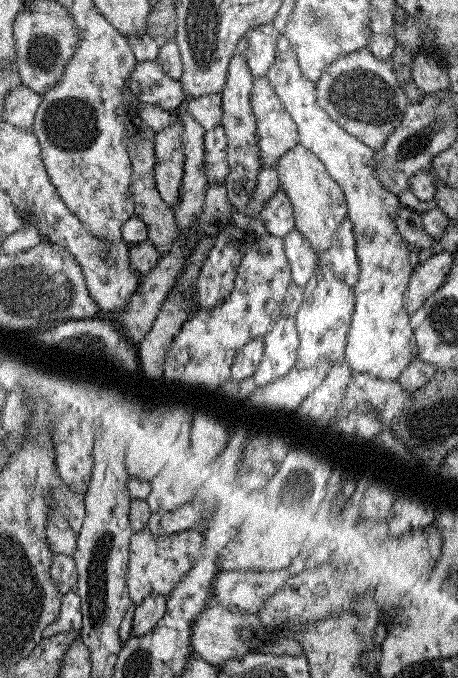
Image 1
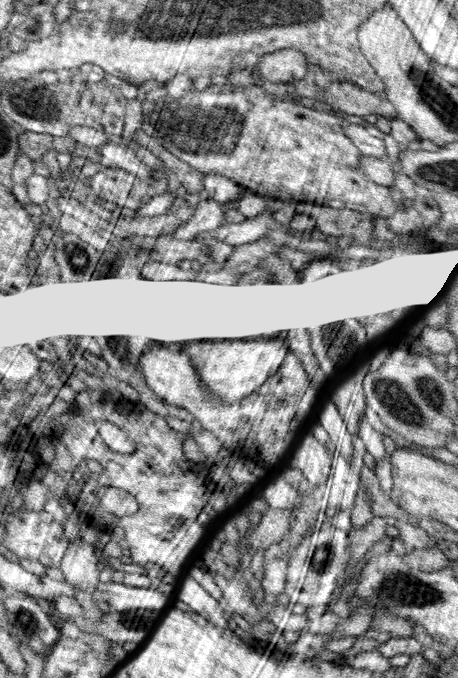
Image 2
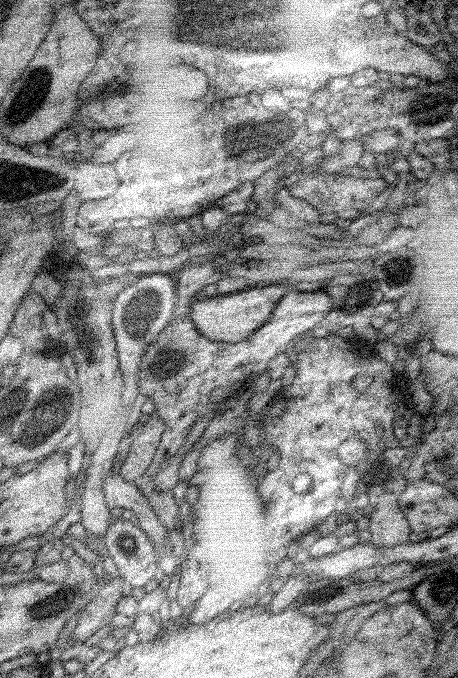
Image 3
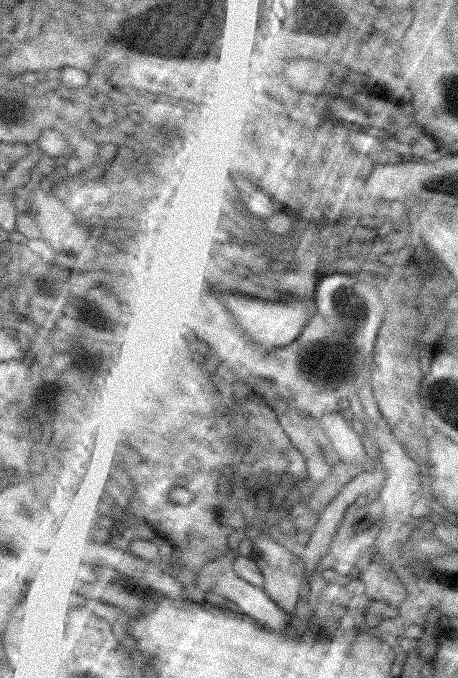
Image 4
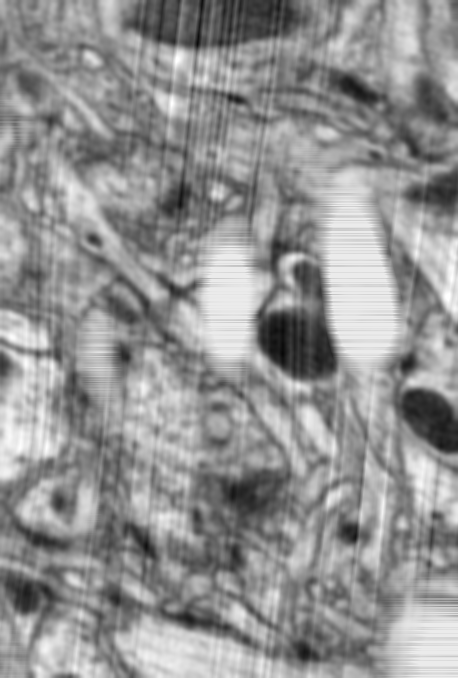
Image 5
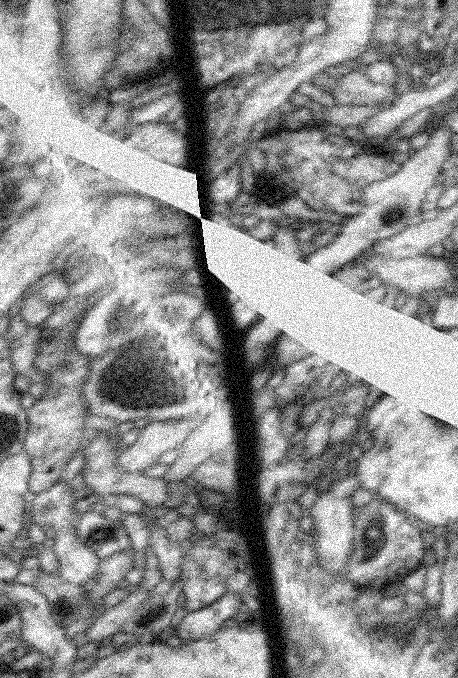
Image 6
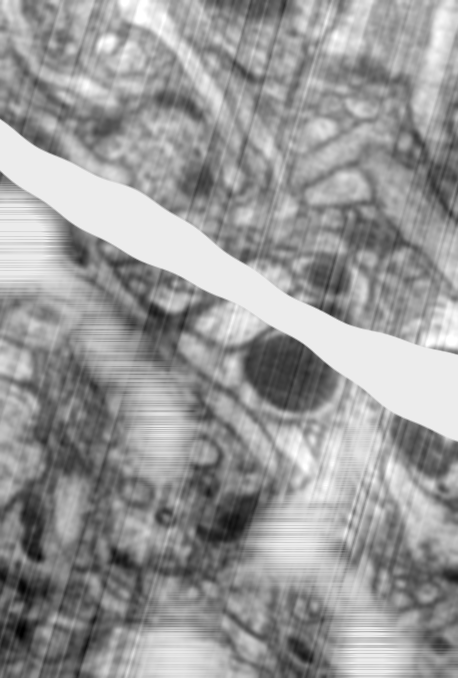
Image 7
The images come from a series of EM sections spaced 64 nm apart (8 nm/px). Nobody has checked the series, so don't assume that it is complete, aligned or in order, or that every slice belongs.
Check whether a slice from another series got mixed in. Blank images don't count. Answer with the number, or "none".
1

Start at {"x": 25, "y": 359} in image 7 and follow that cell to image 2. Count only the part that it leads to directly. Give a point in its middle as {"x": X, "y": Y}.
{"x": 10, "y": 361}

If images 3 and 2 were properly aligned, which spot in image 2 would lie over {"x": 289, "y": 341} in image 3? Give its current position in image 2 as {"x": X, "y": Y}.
{"x": 196, "y": 415}

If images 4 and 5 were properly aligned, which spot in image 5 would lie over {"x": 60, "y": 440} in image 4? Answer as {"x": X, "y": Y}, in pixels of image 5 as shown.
{"x": 88, "y": 431}

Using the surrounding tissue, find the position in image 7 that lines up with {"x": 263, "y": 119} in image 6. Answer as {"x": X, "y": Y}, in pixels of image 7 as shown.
{"x": 200, "y": 96}

